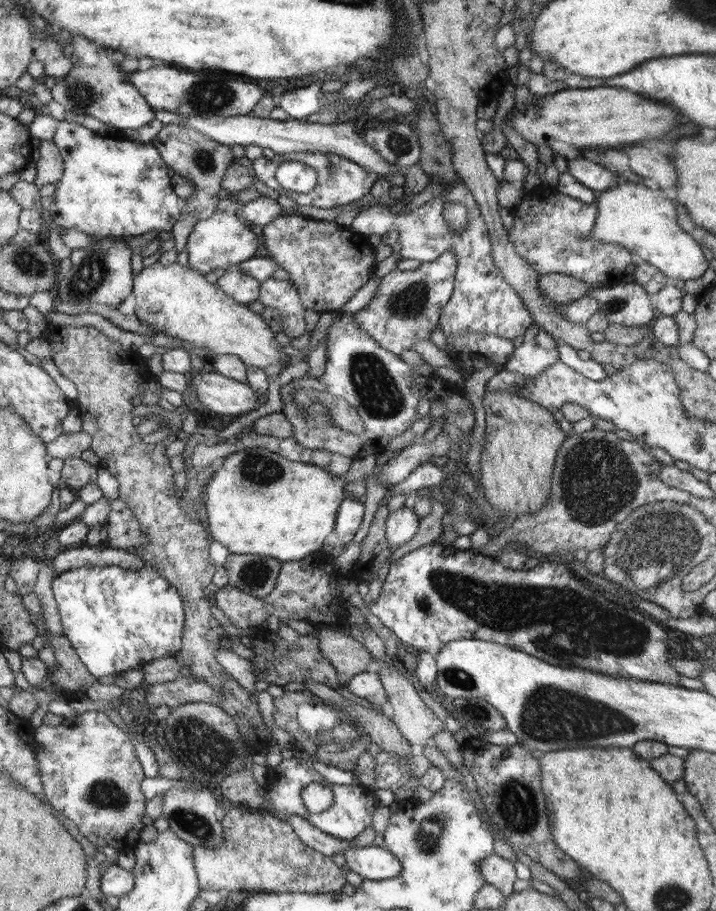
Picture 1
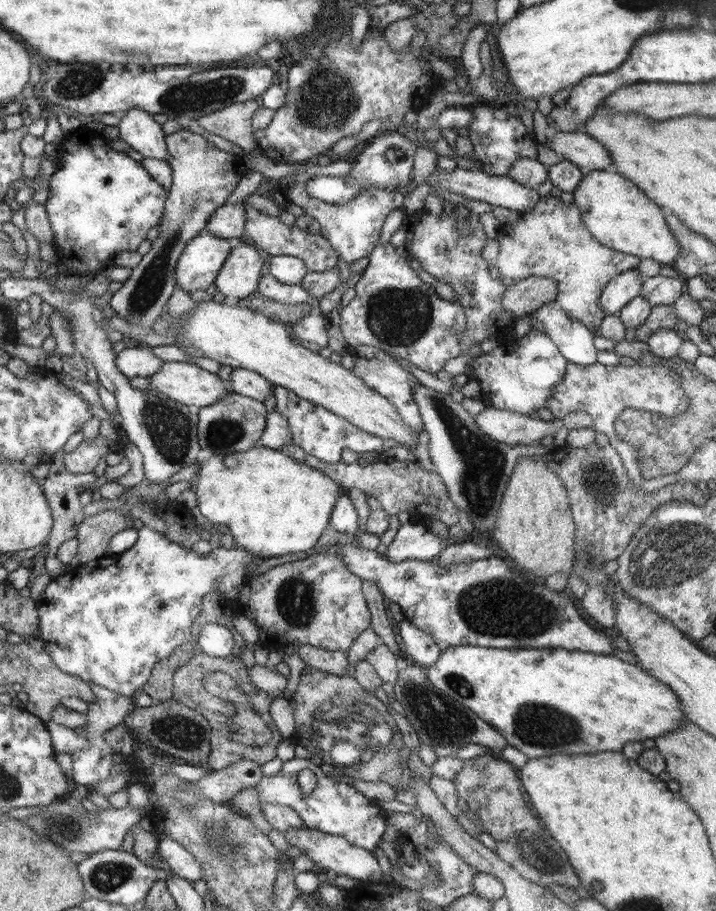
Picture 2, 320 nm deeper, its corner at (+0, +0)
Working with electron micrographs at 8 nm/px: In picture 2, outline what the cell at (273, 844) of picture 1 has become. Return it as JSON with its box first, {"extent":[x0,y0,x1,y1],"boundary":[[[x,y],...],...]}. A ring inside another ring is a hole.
{"extent":[157,837,204,882],"boundary":[[[170,837],[162,838],[160,842],[158,840],[157,852],[165,867],[178,876],[192,882],[204,880],[204,868],[185,845],[178,844]]]}

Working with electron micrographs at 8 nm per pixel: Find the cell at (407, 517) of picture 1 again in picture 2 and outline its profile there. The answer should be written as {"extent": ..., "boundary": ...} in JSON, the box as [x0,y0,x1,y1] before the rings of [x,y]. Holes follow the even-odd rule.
{"extent":[385,523,453,562],"boundary":[[[405,523],[400,525],[392,543],[385,552],[390,562],[407,560],[432,561],[446,548],[453,539],[440,539],[429,529],[428,525]]]}

